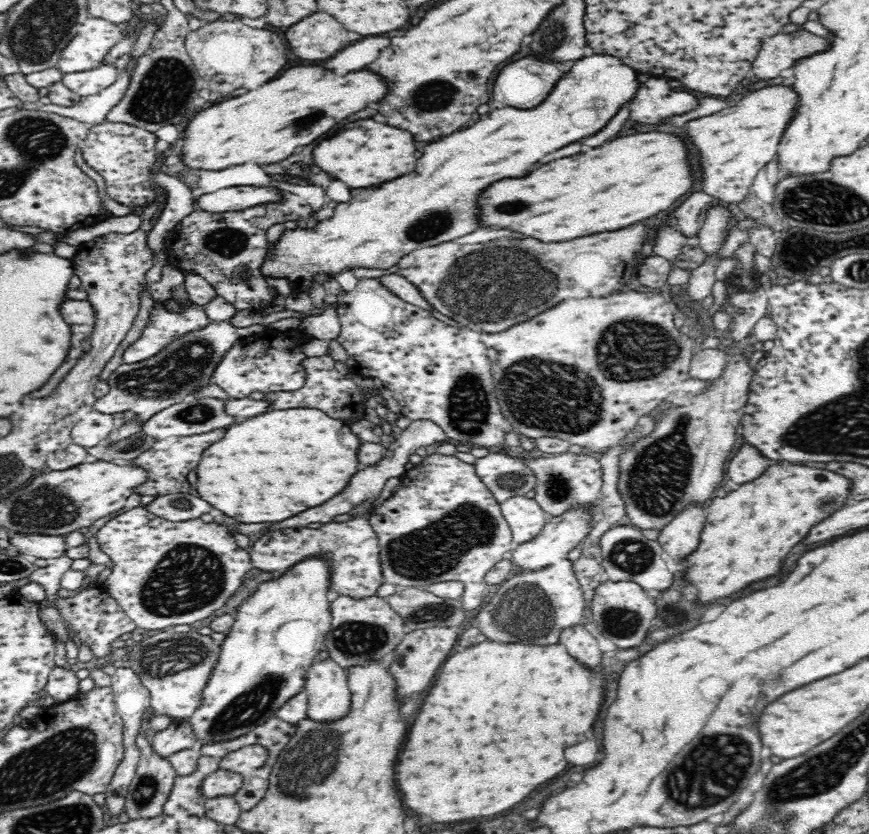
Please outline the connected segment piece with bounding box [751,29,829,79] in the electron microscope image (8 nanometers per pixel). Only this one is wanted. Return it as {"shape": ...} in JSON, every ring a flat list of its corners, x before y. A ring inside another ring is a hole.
{"shape":[[805,29,791,33,779,32,764,39,762,50,752,63,751,71,759,79,776,78,802,57,825,51,829,40]]}

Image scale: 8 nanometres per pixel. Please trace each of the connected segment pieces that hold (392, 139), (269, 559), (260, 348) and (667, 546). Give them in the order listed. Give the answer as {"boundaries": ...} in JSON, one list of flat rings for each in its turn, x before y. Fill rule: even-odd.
{"boundaries":[[[358,120,350,122,340,134,320,142,314,148,314,162,350,188,366,188,412,172,416,168,416,144,414,136,406,130,374,120]],[[372,500,361,502,358,508,353,508,349,514,354,520,330,522,318,530,302,528,302,530,276,530,266,532,256,544,250,548,252,564,266,572,286,573,288,569,308,557,328,557,330,561,330,588,328,592,361,599,376,595,376,590,385,583,379,559,379,540,371,522,366,516,371,514]],[[266,327,261,332,242,339,226,353,210,376,228,399,247,397,256,390,266,393,298,390,305,381,306,371,301,363,307,357,300,351,301,344,310,336,295,330,276,331]],[[688,504,684,512,679,512,670,524,660,530,656,540,675,562,680,562,684,556,696,550,704,520,706,512,702,506]]]}

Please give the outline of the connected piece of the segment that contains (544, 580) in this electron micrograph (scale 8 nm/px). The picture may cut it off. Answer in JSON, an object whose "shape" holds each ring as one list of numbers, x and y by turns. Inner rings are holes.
{"shape":[[561,559,552,566,513,573,493,589,492,595,472,621,472,625,494,642,520,644,554,644,560,632,570,626,583,624,586,597,572,569,573,562],[518,638,518,640,516,640]]}

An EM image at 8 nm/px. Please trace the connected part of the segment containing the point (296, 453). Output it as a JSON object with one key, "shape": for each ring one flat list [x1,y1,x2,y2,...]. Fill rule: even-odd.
{"shape":[[317,408,274,410,232,426,220,442,212,444,195,468,198,482,194,487,202,500,238,522,282,522,312,506,320,506,346,488,348,480,358,470,356,452,360,442,358,436,350,432,350,425,328,418]]}

